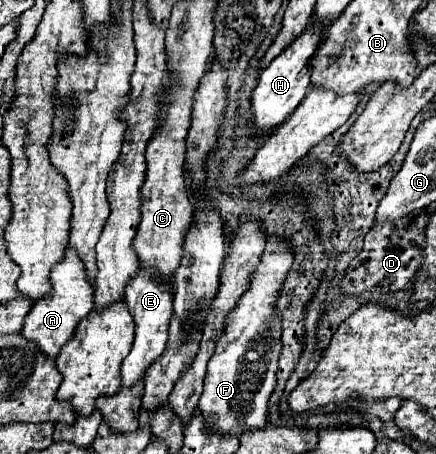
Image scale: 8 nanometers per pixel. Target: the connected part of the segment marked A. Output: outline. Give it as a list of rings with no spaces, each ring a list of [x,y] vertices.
[[[66,246],[64,250],[64,258],[52,268],[50,274],[50,282],[52,282],[52,294],[40,298],[36,304],[32,304],[26,320],[24,320],[24,328],[22,334],[28,340],[34,340],[40,350],[44,354],[48,354],[50,358],[56,358],[60,348],[72,338],[72,334],[76,332],[78,322],[88,316],[88,312],[94,308],[94,286],[88,280],[88,274],[84,274],[84,262],[82,258],[78,258],[78,252],[72,250],[70,246]]]

